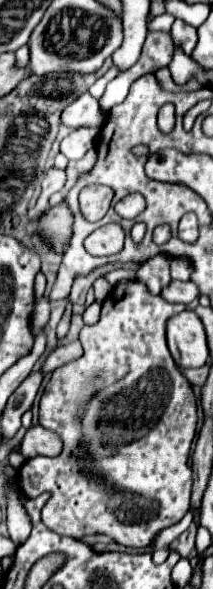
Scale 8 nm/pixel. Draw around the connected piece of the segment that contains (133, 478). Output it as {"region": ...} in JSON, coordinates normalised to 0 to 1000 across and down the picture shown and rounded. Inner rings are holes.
{"region":[[[648,474],[554,480],[488,508],[469,545],[451,552],[404,552],[376,562],[394,603],[254,630],[235,643],[244,654],[254,643],[441,643],[451,626],[423,616],[460,616],[460,647],[441,664],[413,671],[423,677],[366,694],[338,694],[376,698],[357,715],[263,708],[263,698],[329,694],[300,694],[300,688],[282,691],[282,681],[254,681],[254,671],[197,671],[188,722],[235,732],[272,732],[300,759],[272,776],[160,776],[85,800],[85,820],[122,844],[235,837],[235,847],[207,857],[207,891],[254,905],[347,915],[479,905],[582,929],[667,932],[714,925],[761,898],[836,888],[883,871],[901,830],[883,776],[920,739],[920,674],[779,589],[779,545],[864,525],[864,516],[798,514],[756,503],[714,501]],[[573,708],[620,708],[620,725],[573,715]]]}

